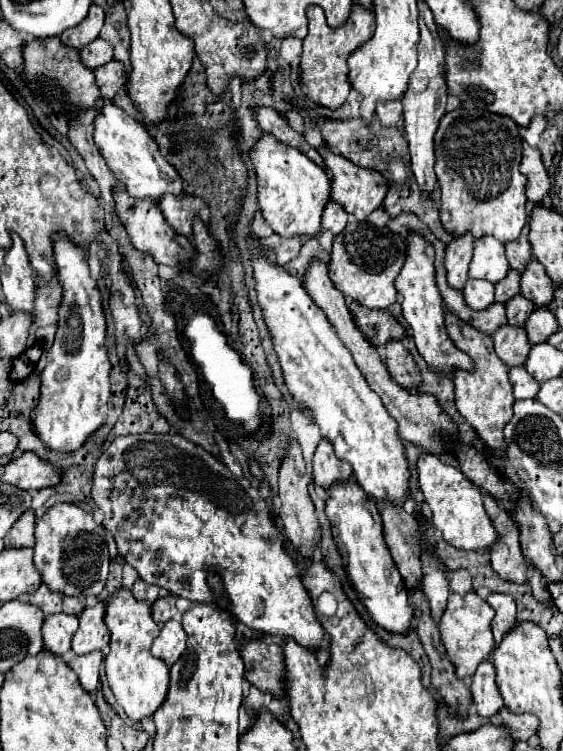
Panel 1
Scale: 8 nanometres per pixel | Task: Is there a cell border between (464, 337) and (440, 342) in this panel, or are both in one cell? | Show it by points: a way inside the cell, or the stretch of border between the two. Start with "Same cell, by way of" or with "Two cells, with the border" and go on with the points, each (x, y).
Two cells, with the border (445, 307), (444, 324), (449, 332), (449, 337), (474, 363), (471, 371), (457, 369), (451, 377)

